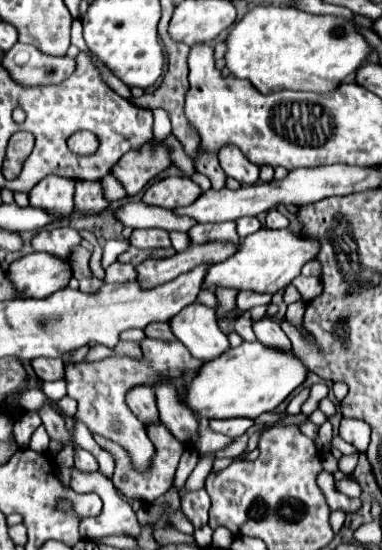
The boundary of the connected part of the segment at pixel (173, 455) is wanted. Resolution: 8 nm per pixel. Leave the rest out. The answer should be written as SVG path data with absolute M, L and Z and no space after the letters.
M149 425L149 427L147 427L147 435L149 435L149 439L153 441L153 445L155 445L155 449L157 449L155 459L153 459L153 465L151 465L151 469L149 469L147 473L137 473L135 469L131 469L131 461L129 461L125 449L123 449L121 445L115 445L113 441L103 439L103 437L99 437L99 435L95 435L95 441L97 441L105 451L109 451L109 453L113 455L113 459L115 459L115 475L113 475L115 487L117 487L125 497L129 497L131 501L153 503L157 497L161 497L161 495L173 485L173 477L175 477L175 471L177 471L177 463L179 463L179 457L181 457L181 453L183 453L185 447L183 447L183 443L179 443L179 441L167 431L165 425Z

